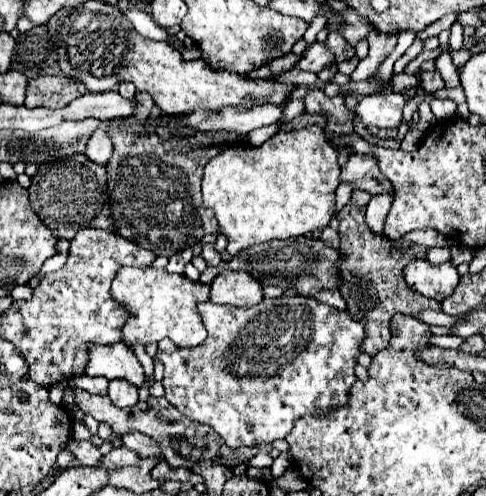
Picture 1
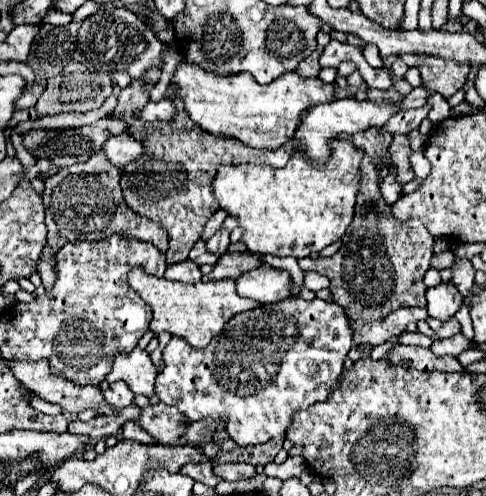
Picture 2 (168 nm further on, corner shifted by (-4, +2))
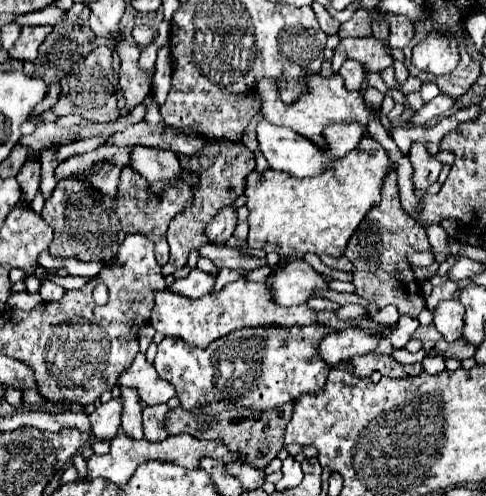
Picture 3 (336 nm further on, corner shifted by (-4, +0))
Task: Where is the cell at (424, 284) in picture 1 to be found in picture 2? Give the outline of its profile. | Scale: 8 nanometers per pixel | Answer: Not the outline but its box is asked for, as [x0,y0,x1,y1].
[427,282,463,320]

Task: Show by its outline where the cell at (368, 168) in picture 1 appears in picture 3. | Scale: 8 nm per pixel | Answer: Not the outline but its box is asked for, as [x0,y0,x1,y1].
[409,144,443,190]

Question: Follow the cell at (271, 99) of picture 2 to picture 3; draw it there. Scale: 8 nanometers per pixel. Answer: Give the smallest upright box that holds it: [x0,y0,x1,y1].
[257,76,379,148]

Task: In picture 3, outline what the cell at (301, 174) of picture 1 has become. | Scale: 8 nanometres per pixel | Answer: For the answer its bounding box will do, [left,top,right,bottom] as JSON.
[247,136,393,258]

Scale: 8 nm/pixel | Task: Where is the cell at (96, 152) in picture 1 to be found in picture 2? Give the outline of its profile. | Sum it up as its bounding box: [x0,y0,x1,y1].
[103,134,145,166]

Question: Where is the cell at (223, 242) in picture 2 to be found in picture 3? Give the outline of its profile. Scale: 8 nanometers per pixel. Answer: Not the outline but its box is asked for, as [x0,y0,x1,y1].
[205,206,237,242]

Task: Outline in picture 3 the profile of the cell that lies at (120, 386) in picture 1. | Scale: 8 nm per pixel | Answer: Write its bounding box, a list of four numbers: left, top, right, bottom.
[89,398,121,440]

